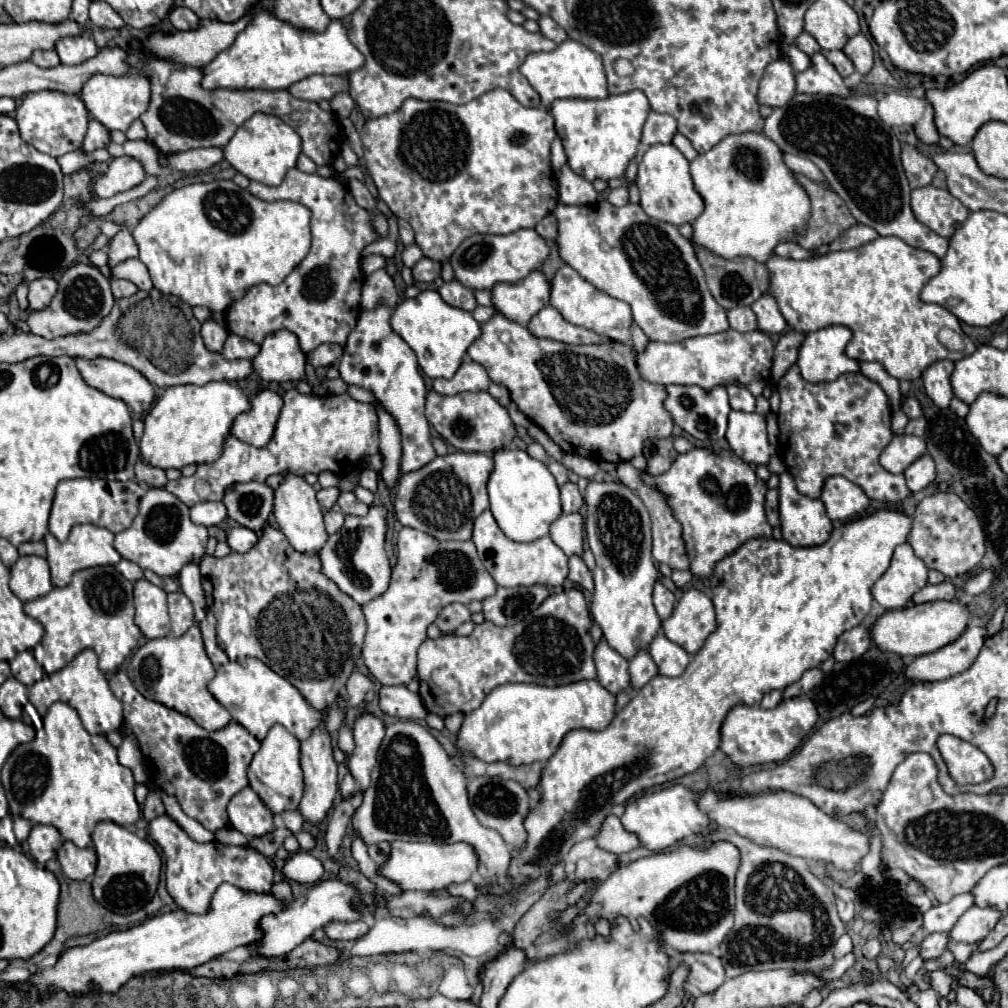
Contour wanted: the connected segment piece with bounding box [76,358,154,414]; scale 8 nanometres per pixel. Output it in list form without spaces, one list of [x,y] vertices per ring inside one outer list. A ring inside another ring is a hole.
[[[76,358],[76,368],[88,386],[112,398],[122,398],[136,414],[146,412],[154,402],[154,386],[128,364],[108,358]]]

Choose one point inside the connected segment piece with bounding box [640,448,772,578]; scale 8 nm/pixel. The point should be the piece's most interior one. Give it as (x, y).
(717, 498)

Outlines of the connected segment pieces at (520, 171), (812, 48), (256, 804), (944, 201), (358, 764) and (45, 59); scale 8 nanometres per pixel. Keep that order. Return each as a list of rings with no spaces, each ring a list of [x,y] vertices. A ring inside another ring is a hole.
[[[496,88],[486,92],[484,96],[456,106],[456,104],[448,104],[448,102],[422,102],[422,100],[414,100],[408,98],[400,110],[382,116],[382,118],[372,118],[366,120],[364,128],[362,128],[362,144],[364,144],[364,160],[366,160],[366,168],[378,188],[380,198],[388,204],[388,208],[402,220],[408,220],[410,226],[416,232],[416,244],[422,248],[426,258],[432,260],[450,260],[452,252],[468,238],[474,234],[510,234],[514,230],[520,228],[534,228],[546,214],[550,214],[556,204],[558,204],[558,184],[556,184],[556,176],[552,172],[550,166],[550,142],[556,138],[556,130],[554,130],[554,118],[550,116],[550,112],[546,108],[526,108],[522,106],[518,100],[514,100],[514,96],[508,90]]]
[[[802,32],[798,38],[796,38],[796,46],[806,52],[808,56],[814,56],[816,52],[822,52],[822,48],[818,46],[818,42],[808,34],[808,32]]]
[[[246,786],[228,804],[230,826],[244,836],[264,836],[272,832],[272,812],[264,806],[258,794]]]
[[[924,186],[912,190],[912,212],[918,222],[928,226],[938,236],[952,236],[954,222],[968,218],[968,208],[956,200],[948,190],[936,186]]]
[[[362,712],[354,722],[354,740],[356,748],[348,760],[348,770],[362,790],[370,784],[370,770],[376,764],[376,752],[384,738],[384,722],[370,714]]]
[[[50,50],[50,52],[34,52],[32,62],[34,62],[36,66],[40,66],[40,68],[54,68],[54,66],[60,64],[60,58],[58,58],[58,54],[52,52],[52,50]]]

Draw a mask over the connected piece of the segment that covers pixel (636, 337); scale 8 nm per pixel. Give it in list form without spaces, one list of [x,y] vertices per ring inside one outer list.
[[[632,322],[630,332],[632,332],[632,344],[634,344],[634,348],[636,348],[638,352],[642,352],[642,350],[644,350],[644,346],[648,344],[646,334],[644,334],[644,332],[640,330],[640,326],[638,326],[638,324],[634,324],[634,322]]]

